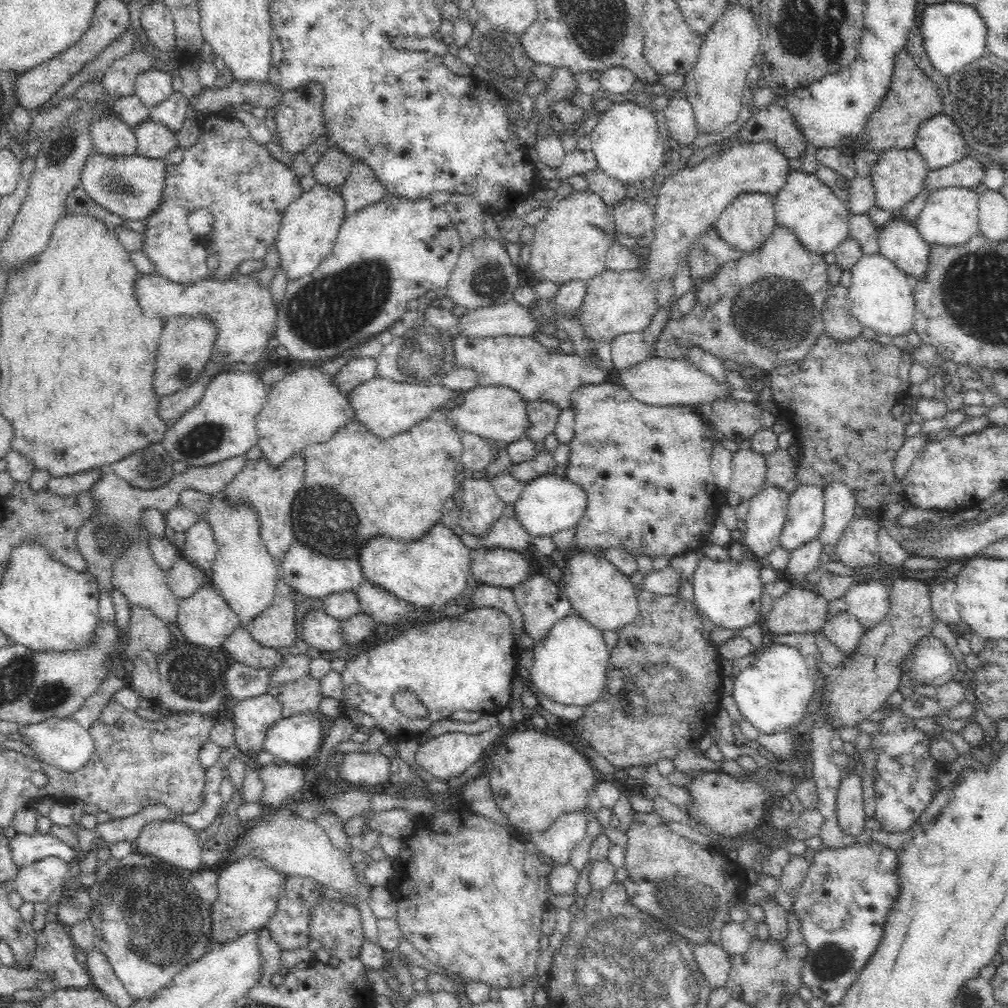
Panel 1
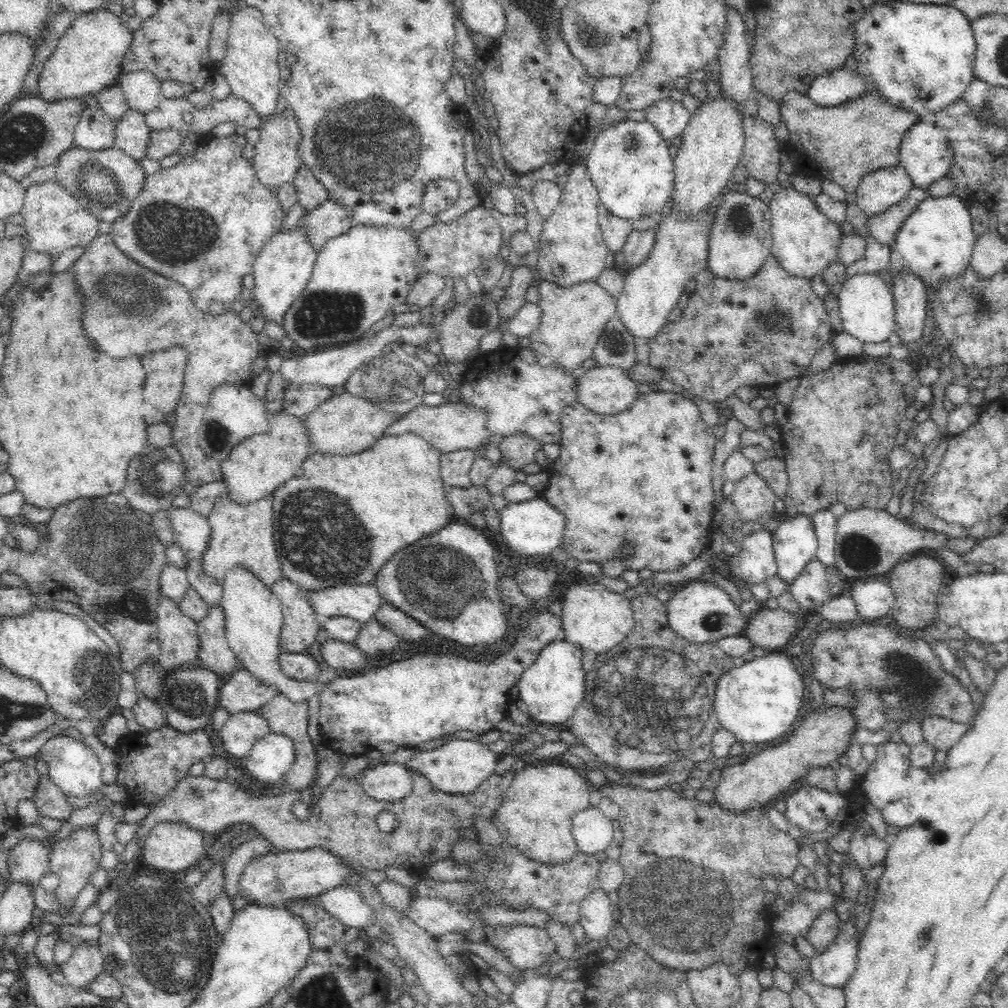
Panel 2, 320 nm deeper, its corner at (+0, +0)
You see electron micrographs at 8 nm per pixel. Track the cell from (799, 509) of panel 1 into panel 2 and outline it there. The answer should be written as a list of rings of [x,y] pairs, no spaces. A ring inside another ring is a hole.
[[[807,514],[787,517],[772,533],[777,575],[792,584],[804,566],[815,558],[818,538],[812,517]]]

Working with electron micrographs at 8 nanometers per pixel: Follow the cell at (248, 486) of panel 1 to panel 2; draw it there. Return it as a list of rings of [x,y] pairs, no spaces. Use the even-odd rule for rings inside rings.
[[[227,493],[218,497],[207,517],[211,528],[210,542],[199,560],[202,570],[208,576],[222,583],[230,568],[243,566],[255,574],[268,588],[283,578],[276,546],[274,546],[272,497],[273,493],[266,494],[264,498],[248,504],[234,502]]]

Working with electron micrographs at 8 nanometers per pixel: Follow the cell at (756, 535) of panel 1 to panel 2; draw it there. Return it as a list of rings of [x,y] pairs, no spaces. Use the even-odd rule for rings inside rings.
[[[767,528],[744,536],[740,552],[730,555],[731,578],[744,585],[765,582],[777,574],[773,550],[773,533]]]

